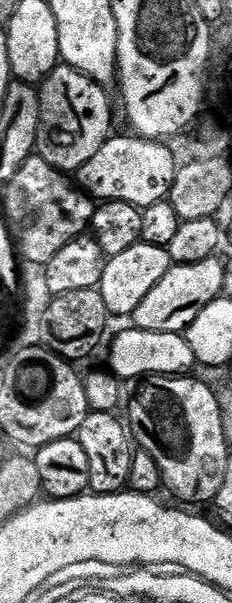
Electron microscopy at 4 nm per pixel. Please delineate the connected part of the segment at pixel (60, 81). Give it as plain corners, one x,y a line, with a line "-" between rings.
67,65
57,66
40,95
39,158
61,173
79,172
88,166
113,134
112,103
104,91
107,90
101,84
82,72

